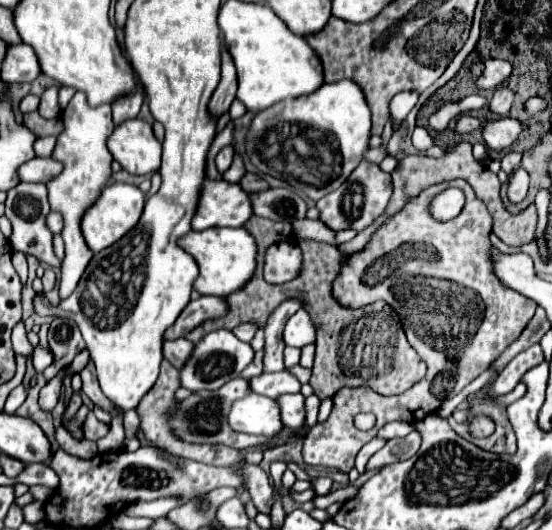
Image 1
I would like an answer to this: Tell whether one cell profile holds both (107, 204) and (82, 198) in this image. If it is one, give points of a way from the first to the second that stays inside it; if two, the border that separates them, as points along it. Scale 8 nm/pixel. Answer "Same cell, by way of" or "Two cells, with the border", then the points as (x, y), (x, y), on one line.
Two cells, with the border (95, 254), (88, 247), (84, 239), (81, 222), (85, 212), (94, 203), (98, 202), (102, 191), (111, 182)

